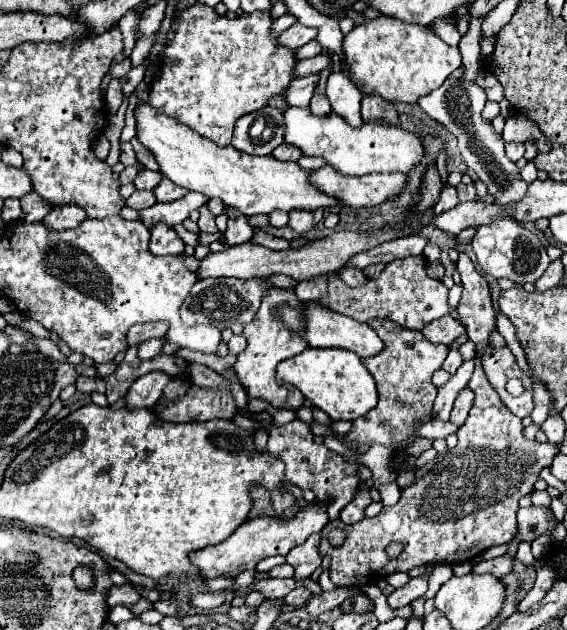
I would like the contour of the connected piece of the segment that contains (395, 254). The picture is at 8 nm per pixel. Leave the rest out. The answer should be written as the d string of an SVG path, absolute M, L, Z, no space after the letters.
M408 235L408 237L400 237L394 241L388 241L384 245L378 245L370 251L362 251L358 255L354 255L346 267L358 267L364 269L372 263L390 263L394 259L402 259L402 257L410 257L410 255L422 255L424 247L426 247L428 239L422 235Z

